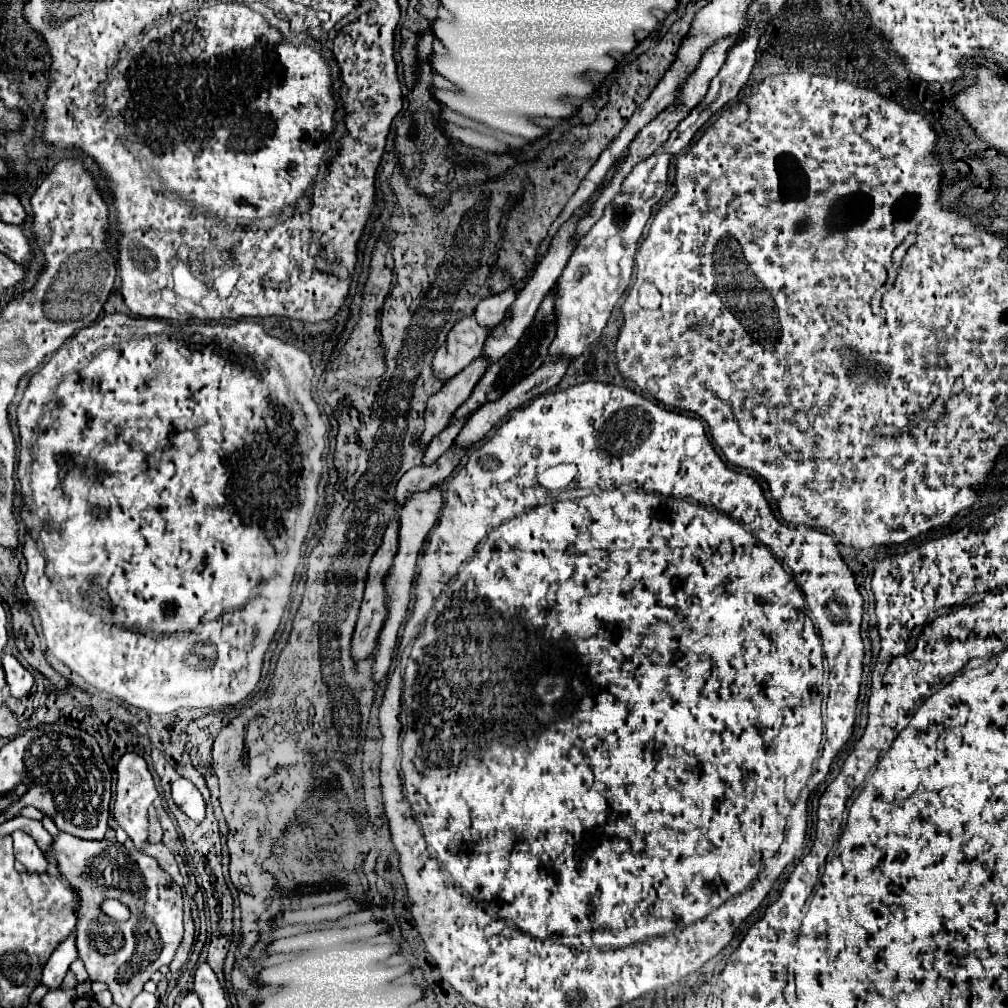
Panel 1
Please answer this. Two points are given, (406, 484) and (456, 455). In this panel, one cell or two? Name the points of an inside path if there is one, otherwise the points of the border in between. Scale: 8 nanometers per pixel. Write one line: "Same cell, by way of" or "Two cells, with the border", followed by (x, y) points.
Same cell, by way of (406, 480), (433, 476)

